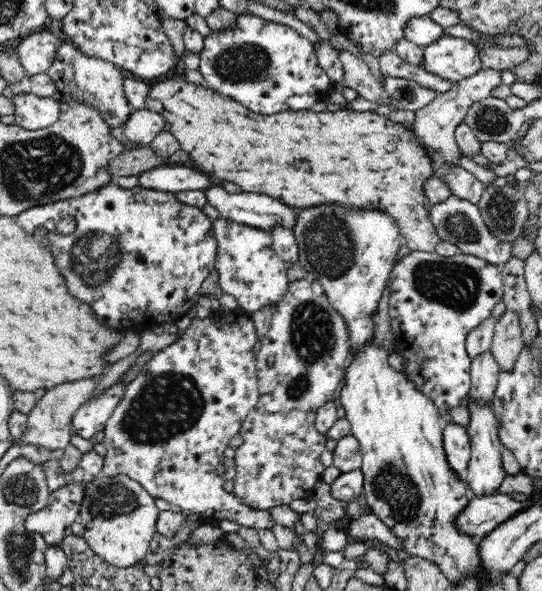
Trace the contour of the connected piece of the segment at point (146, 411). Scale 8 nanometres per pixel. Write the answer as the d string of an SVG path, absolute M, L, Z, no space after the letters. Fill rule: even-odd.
M228 312L228 320L214 320L210 322L208 319L192 319L190 326L180 333L182 337L173 342L168 347L153 354L151 359L141 368L137 376L131 380L125 388L124 396L110 415L106 426L104 427L103 443L106 447L106 454L103 456L104 466L102 474L110 477L118 475L126 475L132 480L139 482L146 492L150 493L154 498L162 498L167 500L174 506L180 506L184 510L191 510L193 513L201 514L206 518L214 516L218 520L234 520L242 526L261 530L273 530L277 522L272 518L268 510L258 510L244 504L233 492L224 489L224 479L216 473L216 466L220 464L220 458L224 454L224 450L228 448L228 443L232 440L232 436L236 436L240 432L241 424L247 417L247 414L256 406L259 399L259 388L257 381L257 368L255 363L254 342L257 340L257 331L254 321L247 313Z

